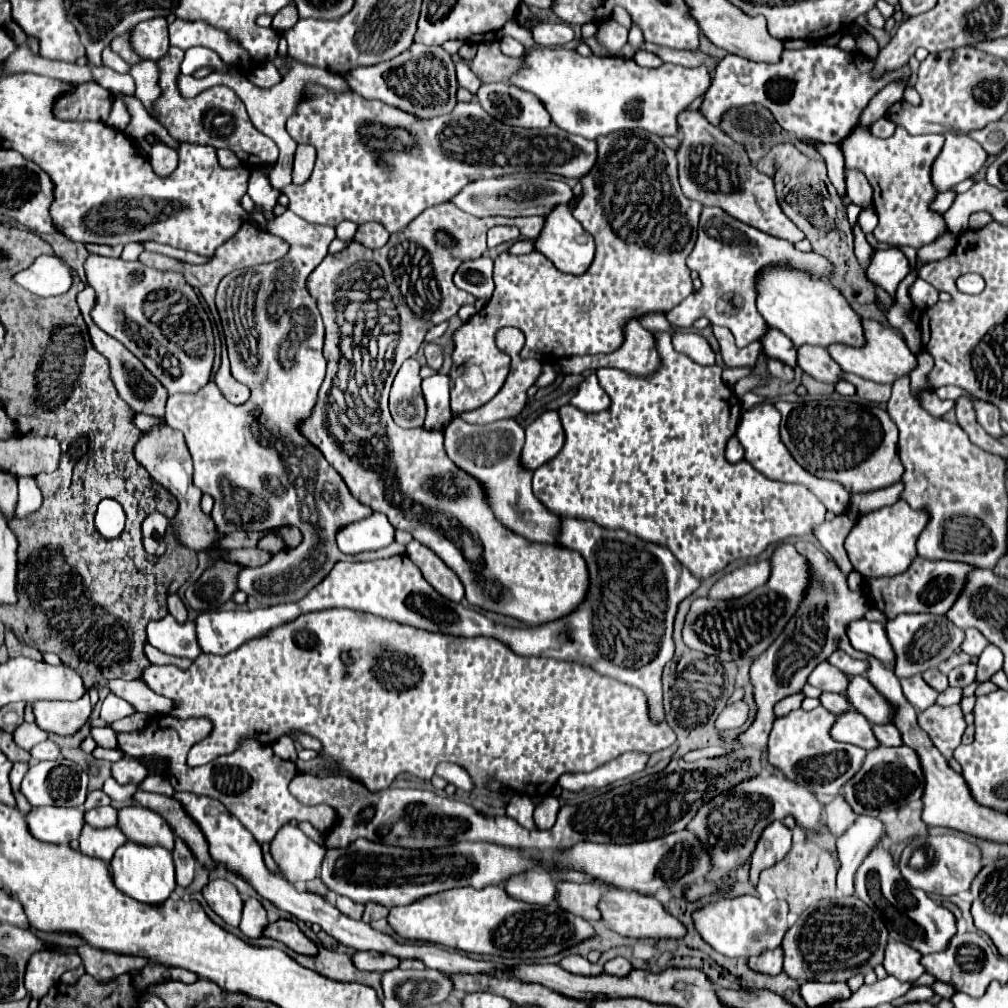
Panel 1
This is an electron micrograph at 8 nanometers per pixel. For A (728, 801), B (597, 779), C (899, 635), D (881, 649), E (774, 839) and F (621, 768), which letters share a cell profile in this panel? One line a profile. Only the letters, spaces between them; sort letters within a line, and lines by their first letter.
A
B F
C
D
E

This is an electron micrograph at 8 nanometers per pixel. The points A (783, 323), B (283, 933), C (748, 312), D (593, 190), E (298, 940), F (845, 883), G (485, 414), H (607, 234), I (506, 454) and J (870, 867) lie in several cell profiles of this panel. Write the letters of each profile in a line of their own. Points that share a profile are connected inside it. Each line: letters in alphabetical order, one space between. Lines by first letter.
A
B E
C
D H
F
G
I
J

